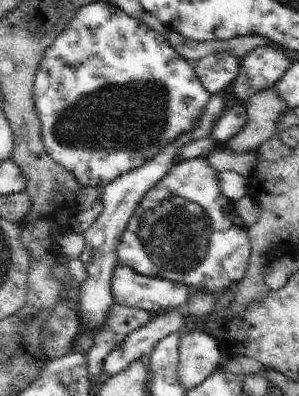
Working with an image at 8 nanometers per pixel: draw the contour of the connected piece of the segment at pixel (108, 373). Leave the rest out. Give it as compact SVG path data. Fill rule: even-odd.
M179 307L171 309L165 315L154 315L147 325L133 331L115 351L105 357L101 365L105 378L113 377L119 371L127 369L135 359L150 354L155 345L169 333L184 331L188 326L188 318L181 315Z

